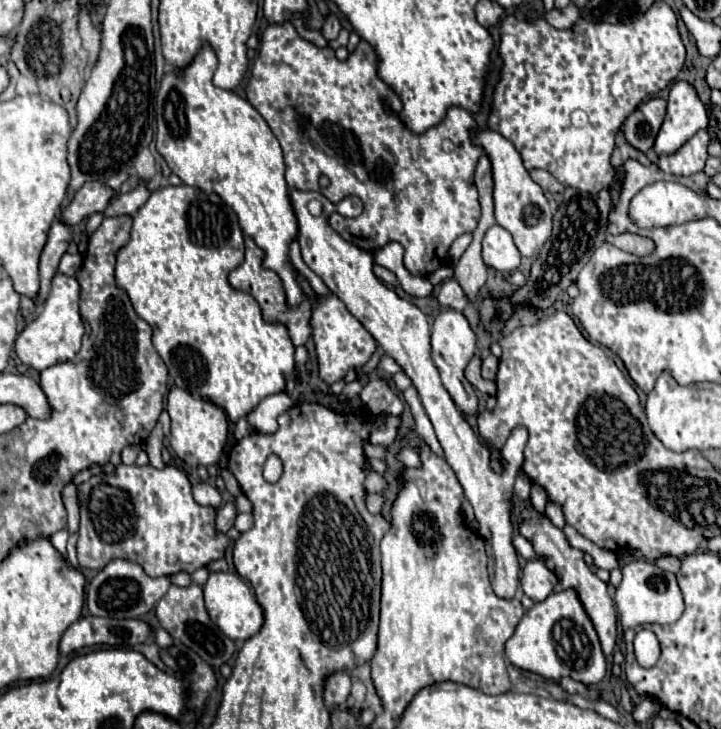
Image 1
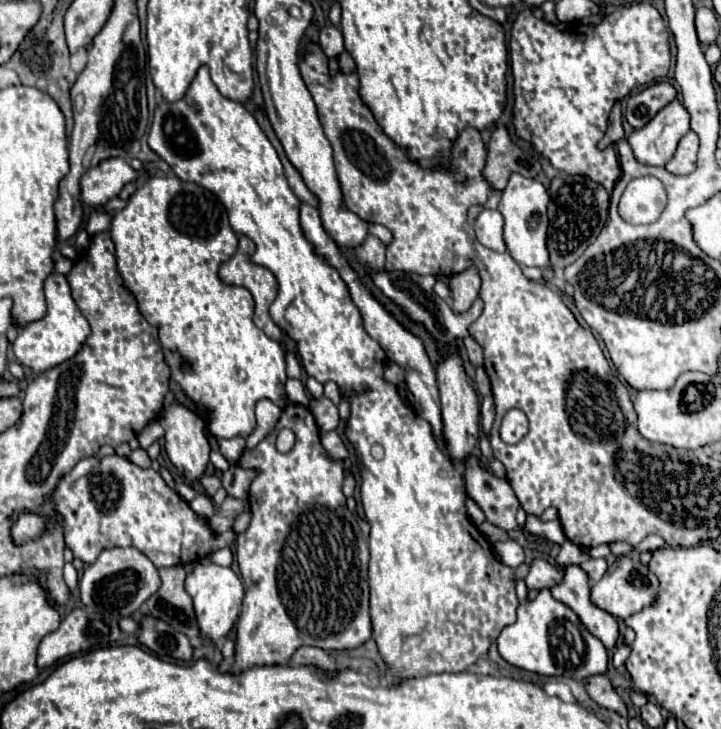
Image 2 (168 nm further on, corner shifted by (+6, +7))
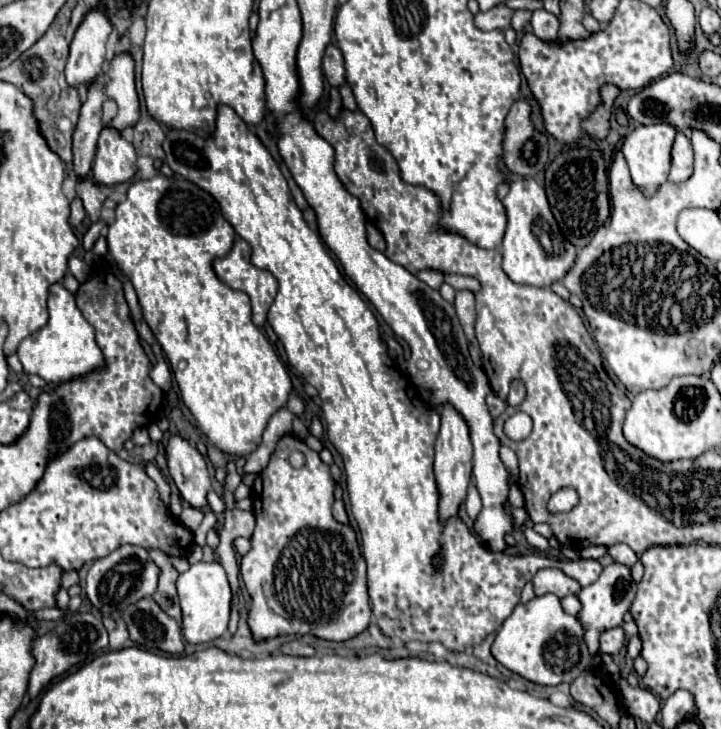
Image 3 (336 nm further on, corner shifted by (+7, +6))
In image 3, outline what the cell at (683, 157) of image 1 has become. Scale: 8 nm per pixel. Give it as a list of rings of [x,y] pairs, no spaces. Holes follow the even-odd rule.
[[[678,132],[676,140],[674,140],[674,146],[672,146],[672,168],[670,168],[668,180],[670,182],[688,180],[692,176],[692,164],[694,164],[692,144],[686,138],[684,132]]]

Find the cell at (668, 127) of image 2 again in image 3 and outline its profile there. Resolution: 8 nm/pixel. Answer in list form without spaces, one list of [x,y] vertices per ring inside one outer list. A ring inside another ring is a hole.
[[[652,124],[652,126],[640,126],[632,130],[622,144],[622,154],[630,170],[632,184],[636,190],[640,190],[646,198],[652,196],[660,184],[666,182],[668,170],[670,170],[670,148],[674,142],[676,130],[670,124]]]

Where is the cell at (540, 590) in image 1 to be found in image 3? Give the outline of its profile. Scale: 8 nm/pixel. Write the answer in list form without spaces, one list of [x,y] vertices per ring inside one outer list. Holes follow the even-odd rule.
[[[544,568],[538,570],[536,576],[532,578],[534,582],[534,592],[536,596],[544,596],[548,592],[556,594],[558,598],[564,598],[568,594],[578,594],[580,592],[580,584],[572,578],[568,578],[562,570],[558,568]]]

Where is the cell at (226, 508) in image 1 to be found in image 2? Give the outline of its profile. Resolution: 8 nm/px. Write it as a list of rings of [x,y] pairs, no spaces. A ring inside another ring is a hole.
[[[231,465],[229,471],[225,471],[221,477],[221,483],[223,483],[227,495],[235,497],[235,499],[247,497],[247,489],[249,489],[249,483],[255,477],[255,473],[257,471],[245,471],[237,465]]]

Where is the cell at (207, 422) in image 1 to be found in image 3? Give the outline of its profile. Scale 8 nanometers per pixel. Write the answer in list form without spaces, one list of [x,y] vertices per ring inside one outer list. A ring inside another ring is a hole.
[[[172,436],[166,448],[170,476],[182,496],[192,508],[206,508],[206,494],[212,488],[210,474],[202,454],[180,436]]]

